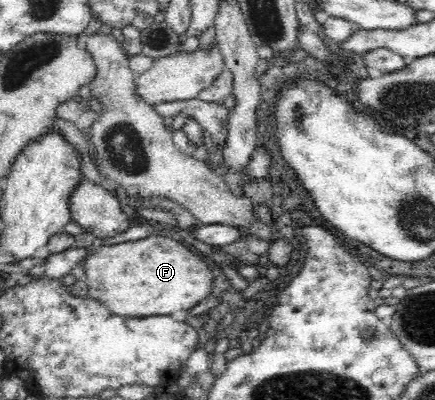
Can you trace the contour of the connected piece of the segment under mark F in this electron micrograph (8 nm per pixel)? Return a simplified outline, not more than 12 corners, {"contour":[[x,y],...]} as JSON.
{"contour":[[168,234],[103,245],[88,296],[123,317],[211,294],[209,265]]}

